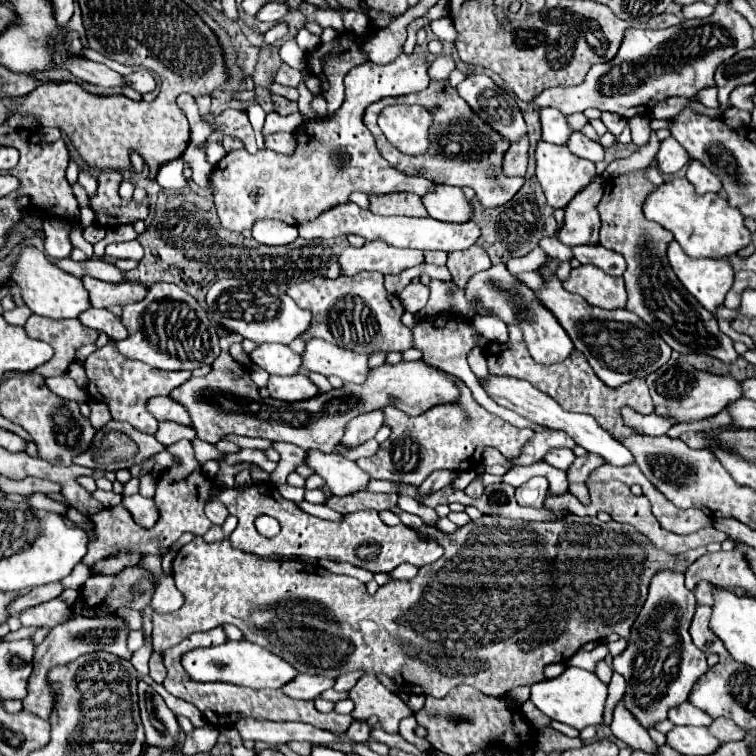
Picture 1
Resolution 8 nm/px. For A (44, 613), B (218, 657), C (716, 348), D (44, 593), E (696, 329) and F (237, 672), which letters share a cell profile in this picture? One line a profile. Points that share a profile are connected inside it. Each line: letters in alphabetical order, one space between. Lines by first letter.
A
B F
C E
D

